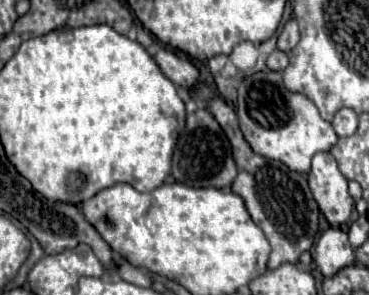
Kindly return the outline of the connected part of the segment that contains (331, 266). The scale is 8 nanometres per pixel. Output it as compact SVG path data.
M329 227L321 233L315 247L315 263L323 277L333 277L337 269L349 267L353 263L353 249L343 229Z

